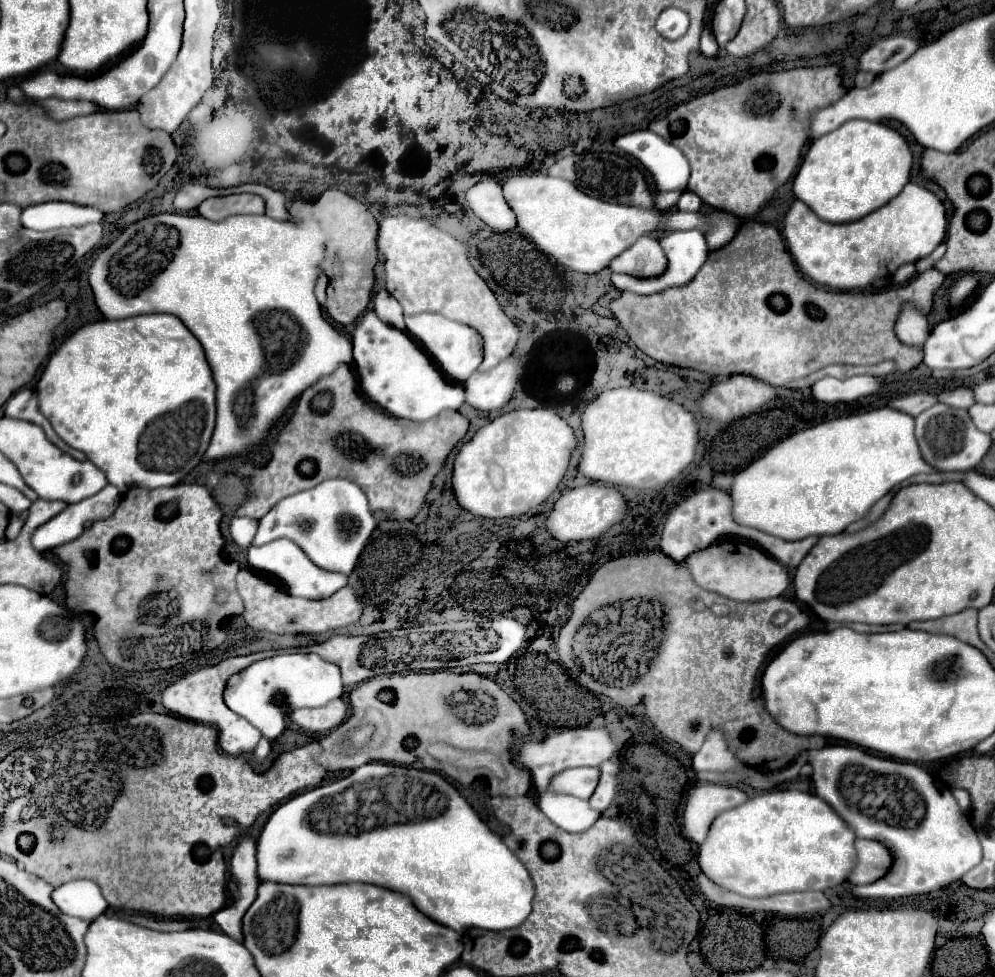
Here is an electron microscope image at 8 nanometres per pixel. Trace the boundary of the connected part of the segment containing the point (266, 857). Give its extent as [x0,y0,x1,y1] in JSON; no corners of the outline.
[256,762,534,933]

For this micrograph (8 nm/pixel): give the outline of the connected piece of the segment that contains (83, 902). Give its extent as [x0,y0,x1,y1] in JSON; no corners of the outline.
[52,880,108,922]

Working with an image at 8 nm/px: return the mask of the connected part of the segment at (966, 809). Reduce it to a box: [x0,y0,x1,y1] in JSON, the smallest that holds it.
[952,789,971,818]

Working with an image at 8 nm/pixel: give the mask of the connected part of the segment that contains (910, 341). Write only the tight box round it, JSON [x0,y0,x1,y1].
[894,304,930,348]

